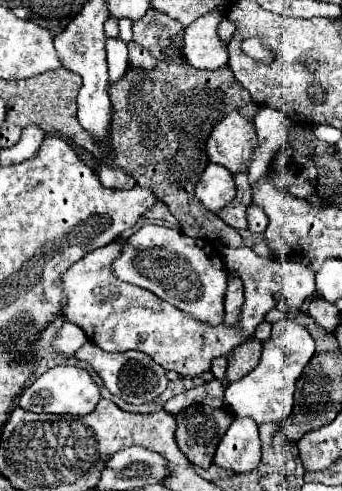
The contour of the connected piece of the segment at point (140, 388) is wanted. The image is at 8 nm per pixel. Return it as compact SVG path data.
M86 342L78 352L76 352L76 358L82 360L82 362L88 362L96 374L102 378L104 386L118 398L130 402L130 404L146 404L146 402L152 402L158 394L162 394L166 390L166 384L168 384L168 378L166 378L166 370L156 364L152 360L152 356L144 354L144 352L138 352L138 350L128 350L128 352L122 352L122 354L112 354L112 352L104 352L100 350L96 344L92 342Z

